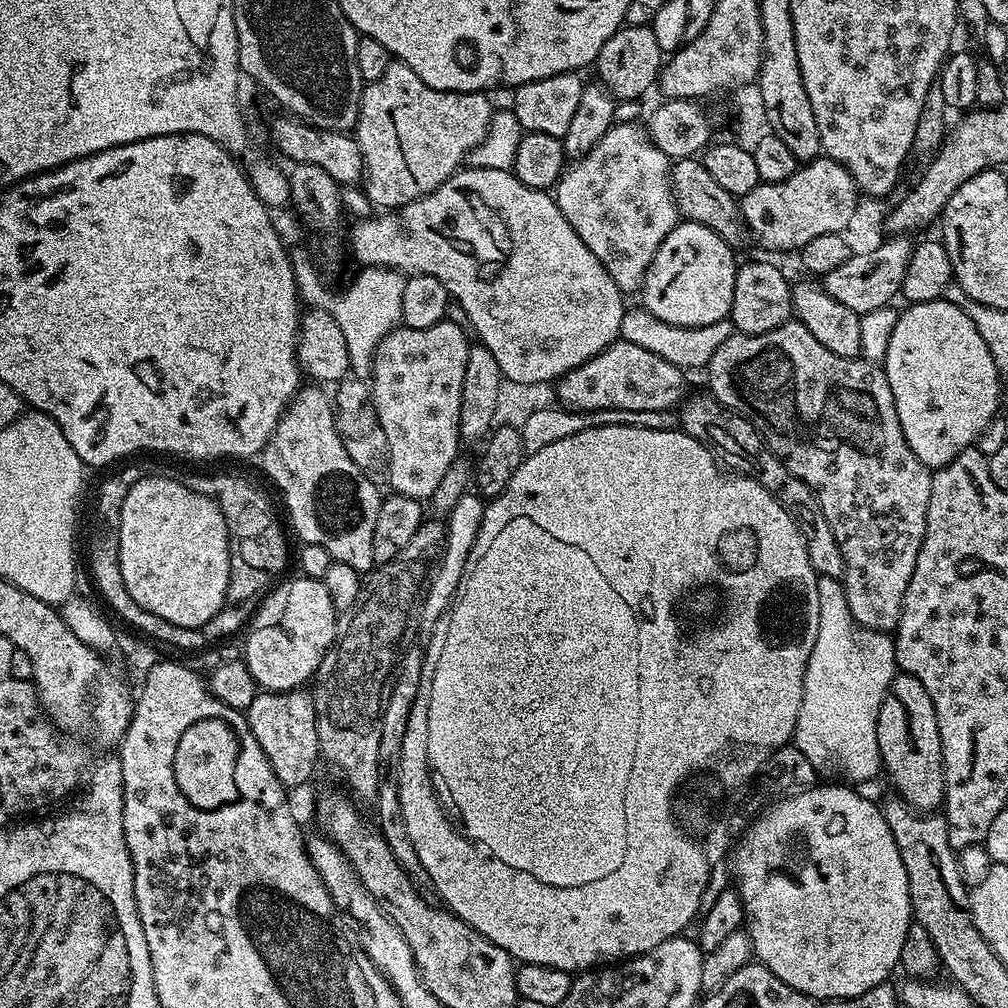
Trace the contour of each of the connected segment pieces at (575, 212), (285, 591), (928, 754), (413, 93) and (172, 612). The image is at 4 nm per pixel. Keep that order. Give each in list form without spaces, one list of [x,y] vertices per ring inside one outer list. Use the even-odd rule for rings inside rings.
[[[617,122],[609,128],[606,134],[590,150],[590,154],[581,160],[569,163],[560,181],[554,189],[554,199],[562,210],[566,222],[574,226],[578,238],[590,246],[590,254],[606,266],[610,278],[620,287],[621,292],[631,294],[639,289],[644,282],[650,262],[654,262],[654,254],[658,254],[658,246],[674,230],[678,223],[676,199],[672,197],[672,164],[658,146],[654,146],[648,138],[647,131],[636,124]]]
[[[303,574],[297,577],[297,580],[285,579],[277,583],[263,597],[264,605],[261,608],[259,605],[247,629],[242,659],[257,689],[265,692],[303,689],[304,683],[315,677],[322,658],[336,637],[338,613],[334,602],[330,602],[330,594],[326,594],[323,580],[311,580]]]
[[[897,674],[882,698],[882,706],[878,710],[878,750],[883,771],[888,772],[888,780],[897,788],[899,799],[905,800],[911,808],[921,814],[939,809],[944,803],[944,755],[942,742],[938,734],[938,718],[934,714],[934,702],[930,702],[930,694],[926,694],[926,686],[918,682],[918,678]]]
[[[398,59],[386,66],[386,74],[382,74],[382,78],[367,81],[364,93],[360,95],[360,113],[354,135],[362,150],[362,185],[369,202],[377,204],[380,210],[395,210],[430,194],[442,186],[442,182],[449,180],[465,163],[468,153],[480,145],[482,138],[486,138],[494,111],[488,98],[482,92],[434,90],[426,86],[410,66]]]
[[[144,475],[122,503],[119,540],[122,579],[130,597],[143,609],[174,626],[201,628],[224,607],[230,578],[228,527],[222,510],[206,494],[196,493],[184,480]]]

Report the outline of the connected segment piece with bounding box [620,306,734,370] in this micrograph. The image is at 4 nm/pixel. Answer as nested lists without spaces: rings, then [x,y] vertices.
[[[643,306],[629,307],[622,318],[620,339],[634,342],[634,346],[642,346],[642,350],[650,350],[650,354],[658,354],[658,358],[666,358],[674,366],[691,370],[703,369],[714,358],[714,350],[726,342],[726,338],[734,335],[734,327],[730,319],[710,322],[710,326],[674,326],[670,322],[662,322],[662,318],[654,318]]]

